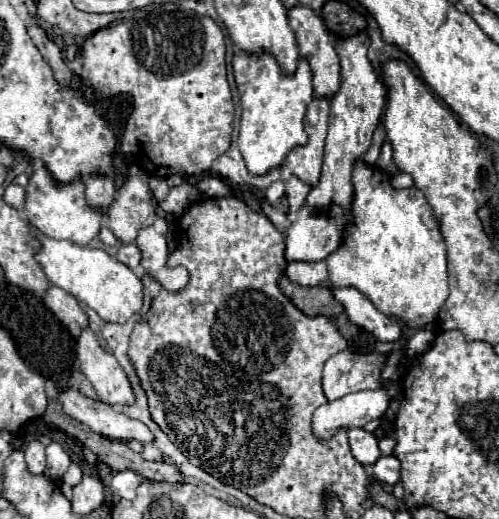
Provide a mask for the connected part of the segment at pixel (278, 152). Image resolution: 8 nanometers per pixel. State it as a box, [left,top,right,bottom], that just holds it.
[232,51,312,175]

